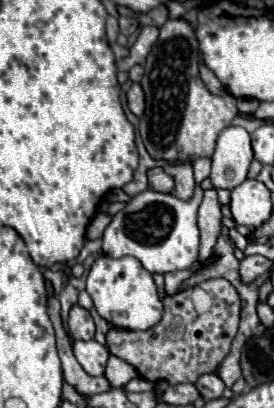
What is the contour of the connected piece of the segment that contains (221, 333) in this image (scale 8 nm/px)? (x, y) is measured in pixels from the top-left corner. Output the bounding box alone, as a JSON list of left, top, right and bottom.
[107,278,241,384]

